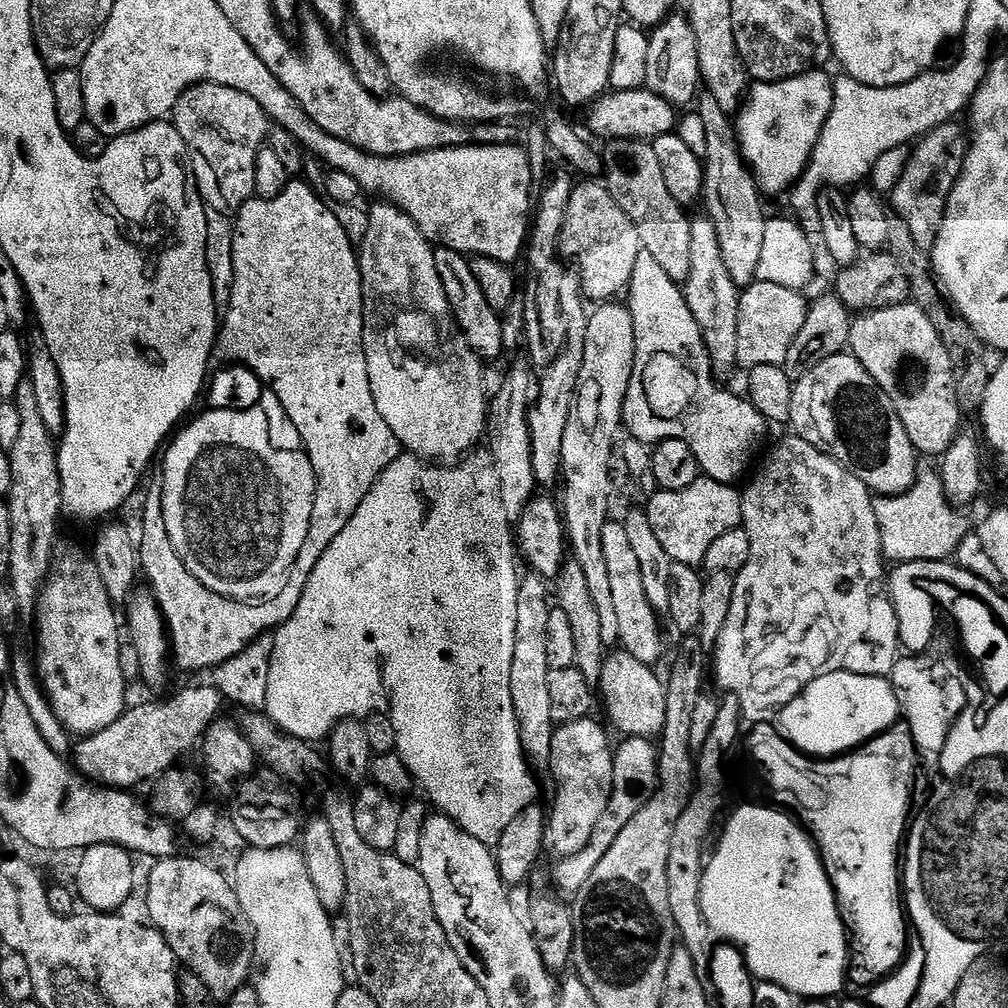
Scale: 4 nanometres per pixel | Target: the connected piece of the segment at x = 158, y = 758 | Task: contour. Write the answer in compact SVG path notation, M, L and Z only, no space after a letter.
M215 686L208 688L184 688L176 697L164 700L161 704L140 704L137 708L129 707L106 730L96 732L93 736L77 739L74 744L74 764L89 780L109 788L135 789L135 784L143 780L155 781L169 768L177 767L179 756L184 756L192 747L199 745L208 733L208 727L221 715L221 691Z

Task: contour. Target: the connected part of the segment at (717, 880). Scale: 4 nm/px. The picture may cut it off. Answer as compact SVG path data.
M770 806L770 822L764 822L764 830L722 830L722 835L720 836L720 845L716 848L716 853L712 856L712 869L707 869L706 879L703 881L707 887L707 895L705 897L706 906L709 906L712 912L715 914L715 917L718 918L718 922L721 923L721 927L724 927L724 930L728 932L729 935L736 937L736 939L741 940L741 943L748 945L748 948L751 948L751 955L754 957L752 964L756 967L756 974L763 973L763 976L772 977L774 982L782 982L782 984L788 984L795 986L802 993L814 994L817 998L824 998L824 996L837 996L839 997L842 993L842 982L847 980L847 974L850 971L850 932L846 927L845 917L842 915L842 908L840 912L840 904L836 901L836 892L832 889L832 880L828 877L830 875L829 869L826 867L825 861L822 859L821 849L818 847L815 848L812 845L812 840L803 832L802 829L796 825L797 821L793 817L789 816L788 813L784 810L781 810L779 807Z

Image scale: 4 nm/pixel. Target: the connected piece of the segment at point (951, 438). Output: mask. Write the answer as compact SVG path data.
M915 302L879 308L861 316L864 317L861 320L859 317L852 325L851 355L859 358L880 384L888 388L899 388L901 396L898 396L898 407L904 417L905 426L912 433L917 449L921 453L944 454L961 435L962 410L958 402L958 390L960 391L958 376L957 373L956 376L952 373L952 356L948 353L949 345L936 320L930 315L929 309Z

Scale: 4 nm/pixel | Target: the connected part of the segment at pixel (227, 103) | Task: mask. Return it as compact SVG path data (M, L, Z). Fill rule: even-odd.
M198 84L176 104L174 123L185 141L200 151L208 163L220 196L233 210L243 208L257 195L256 163L265 147L270 117L250 94L242 94L221 84Z

